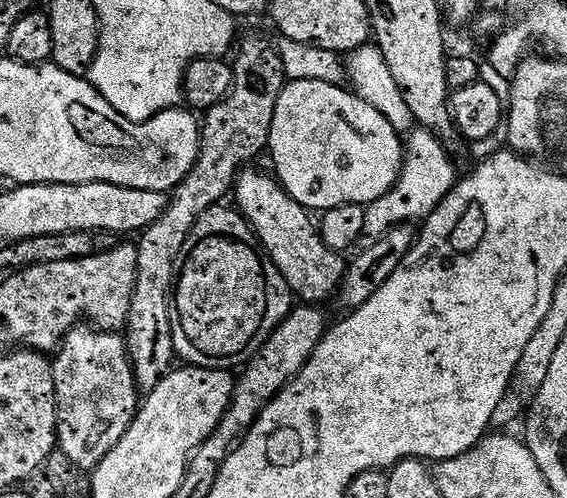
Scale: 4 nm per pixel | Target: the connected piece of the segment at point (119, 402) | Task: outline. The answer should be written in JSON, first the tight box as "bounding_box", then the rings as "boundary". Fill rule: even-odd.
{"bounding_box":[52,325,140,473],"boundary":[[[79,325],[67,333],[56,352],[56,358],[52,366],[58,398],[58,447],[79,472],[90,473],[100,465],[100,461],[104,461],[120,437],[128,433],[130,423],[138,414],[140,392],[134,380],[130,354],[126,352],[126,341],[121,334],[99,331],[93,325]]]}

